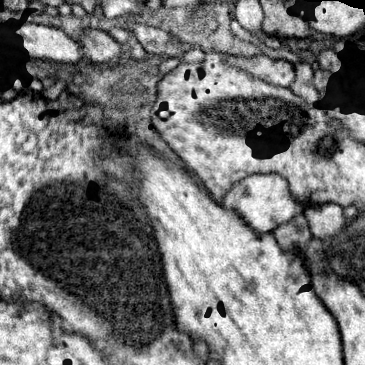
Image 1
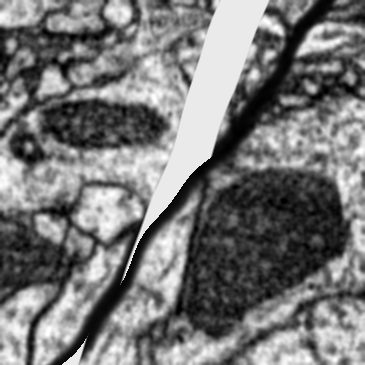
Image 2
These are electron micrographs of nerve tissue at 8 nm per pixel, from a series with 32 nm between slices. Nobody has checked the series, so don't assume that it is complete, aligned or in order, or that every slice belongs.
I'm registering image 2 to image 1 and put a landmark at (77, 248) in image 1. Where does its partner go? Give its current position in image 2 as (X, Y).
(279, 240)

